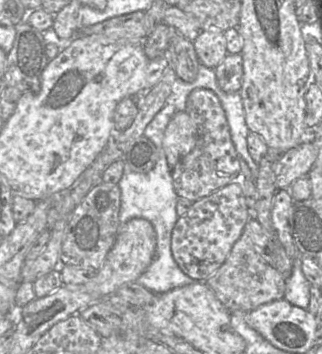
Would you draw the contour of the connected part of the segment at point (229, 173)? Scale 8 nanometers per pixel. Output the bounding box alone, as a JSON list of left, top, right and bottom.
[172,89,241,202]

